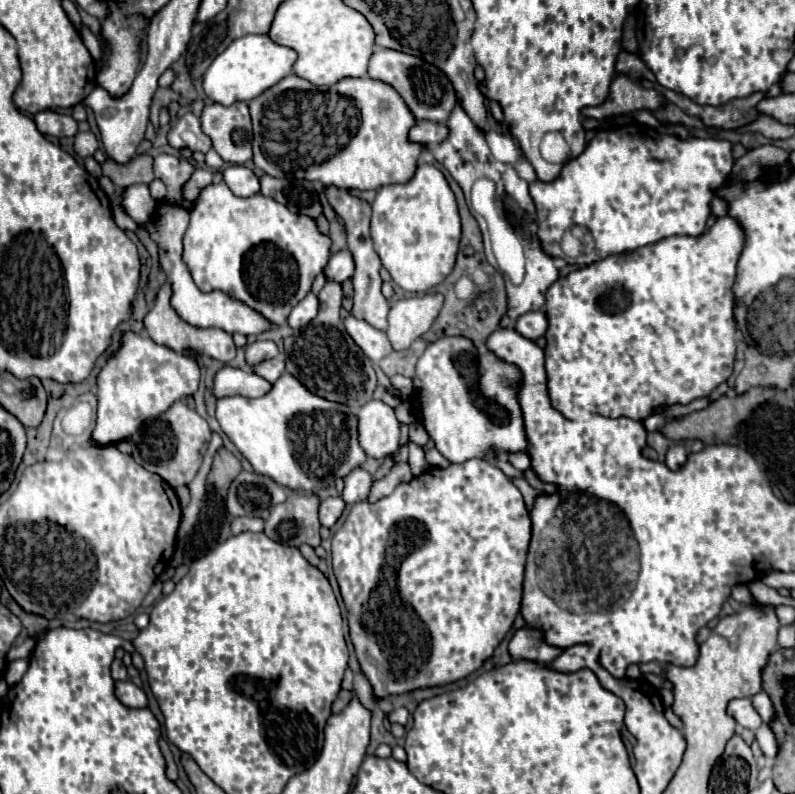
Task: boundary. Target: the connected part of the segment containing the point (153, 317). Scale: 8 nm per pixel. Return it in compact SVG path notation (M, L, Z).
M166 282L160 292L158 292L158 298L152 306L152 310L148 312L148 316L144 318L144 326L146 326L146 332L148 336L156 342L156 344L162 344L162 346L168 346L176 352L198 352L198 354L206 354L210 358L216 358L220 362L230 362L234 356L236 356L236 346L234 346L234 340L232 340L232 334L220 330L220 328L196 328L188 322L184 322L176 310L172 308L170 304L170 296L172 296L172 286L170 282Z

